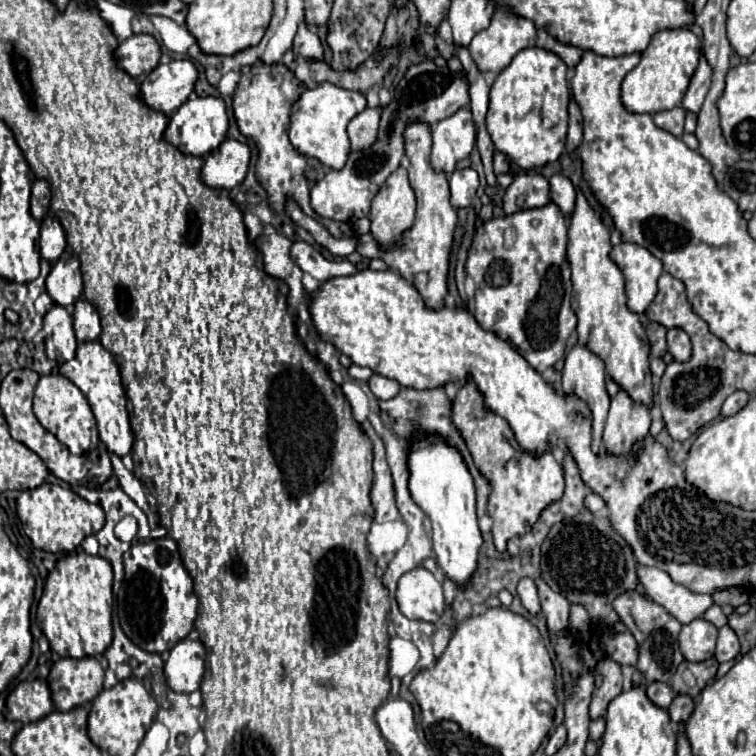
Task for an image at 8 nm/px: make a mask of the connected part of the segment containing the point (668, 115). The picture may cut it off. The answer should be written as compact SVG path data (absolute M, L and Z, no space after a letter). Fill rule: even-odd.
M676 106L674 110L664 110L664 112L654 114L654 124L674 136L682 136L684 134L684 116L686 116L686 112L680 106Z

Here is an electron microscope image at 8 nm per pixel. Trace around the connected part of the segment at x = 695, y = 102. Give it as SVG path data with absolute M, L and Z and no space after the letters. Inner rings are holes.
M702 56L700 66L698 66L696 74L692 76L692 82L688 86L688 92L686 92L684 100L682 100L682 108L686 112L698 114L700 108L702 108L702 104L704 104L704 98L706 98L708 88L710 88L710 66L706 64L706 60Z

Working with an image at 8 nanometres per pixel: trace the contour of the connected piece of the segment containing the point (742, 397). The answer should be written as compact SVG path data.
M742 390L730 394L730 396L726 398L724 406L722 406L722 416L732 416L732 414L736 414L738 410L742 410L742 408L746 406L748 398L750 398L750 394L748 394L748 392L742 392Z

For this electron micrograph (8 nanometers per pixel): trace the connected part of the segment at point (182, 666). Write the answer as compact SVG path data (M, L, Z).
M190 638L180 640L164 664L164 676L174 692L194 692L200 688L206 672L206 646Z

